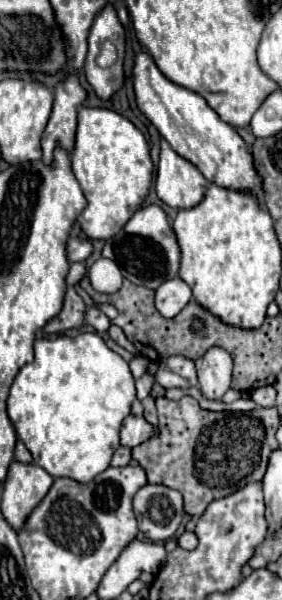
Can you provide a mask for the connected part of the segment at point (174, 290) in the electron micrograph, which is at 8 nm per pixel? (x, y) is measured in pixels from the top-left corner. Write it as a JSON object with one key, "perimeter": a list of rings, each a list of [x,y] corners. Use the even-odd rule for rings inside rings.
{"perimeter":[[[179,276],[163,282],[155,294],[155,306],[165,318],[175,318],[191,300],[191,288]]]}

